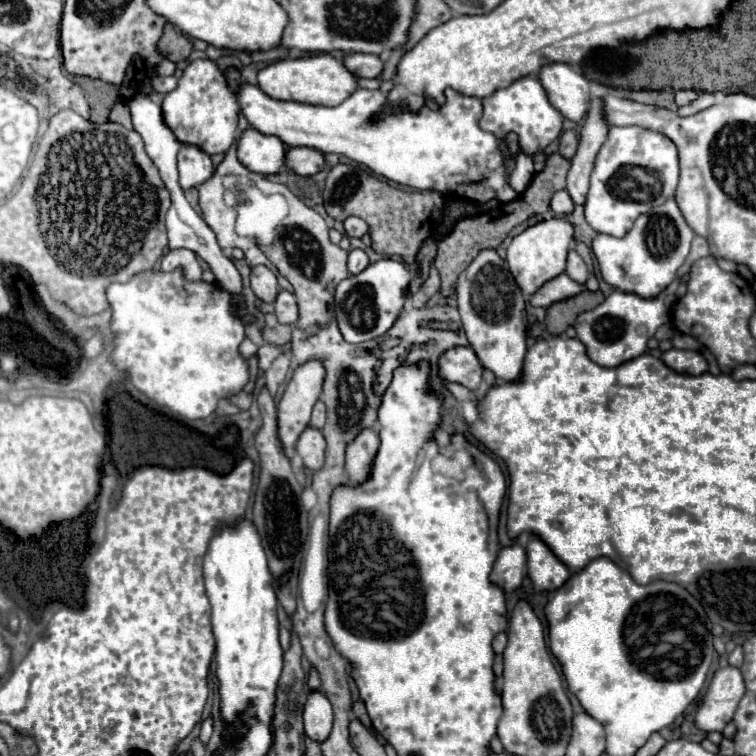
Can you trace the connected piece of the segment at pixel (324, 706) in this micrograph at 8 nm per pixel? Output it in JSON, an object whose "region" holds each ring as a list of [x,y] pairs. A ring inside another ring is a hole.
{"region":[[[312,692],[304,706],[306,736],[314,742],[324,742],[332,730],[332,706],[322,692]]]}

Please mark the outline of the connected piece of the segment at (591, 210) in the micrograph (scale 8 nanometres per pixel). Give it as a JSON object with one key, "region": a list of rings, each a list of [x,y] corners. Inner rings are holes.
{"region":[[[608,126],[608,136],[606,142],[602,144],[594,170],[590,176],[590,190],[586,196],[584,212],[586,212],[586,222],[602,234],[610,234],[616,238],[622,238],[630,232],[634,220],[642,214],[646,214],[650,208],[664,204],[666,200],[674,198],[676,184],[678,184],[678,150],[674,142],[656,130],[648,130],[642,126]]]}

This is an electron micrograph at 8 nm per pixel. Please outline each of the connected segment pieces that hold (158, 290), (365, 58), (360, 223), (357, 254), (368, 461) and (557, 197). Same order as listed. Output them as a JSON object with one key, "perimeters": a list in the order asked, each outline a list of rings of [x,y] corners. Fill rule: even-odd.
{"perimeters":[[[[182,268],[172,272],[144,270],[132,276],[128,282],[110,284],[106,288],[106,300],[112,310],[110,330],[114,334],[114,348],[108,360],[118,370],[126,372],[134,388],[156,404],[178,416],[204,420],[216,412],[216,406],[222,398],[230,400],[248,384],[248,360],[238,350],[240,342],[246,338],[244,324],[234,312],[232,294],[220,284],[186,280]]],[[[348,54],[342,62],[356,78],[378,78],[384,68],[384,62],[372,54]]],[[[348,216],[342,224],[344,224],[344,230],[346,230],[348,238],[360,238],[368,232],[368,224],[358,216]]],[[[350,250],[350,256],[348,256],[348,270],[350,270],[350,274],[362,272],[368,264],[370,264],[370,260],[368,260],[364,250]]],[[[372,428],[360,432],[360,436],[356,436],[356,440],[348,446],[346,468],[350,484],[360,486],[370,478],[378,448],[380,448],[380,438]]],[[[560,190],[560,192],[556,192],[556,194],[552,196],[550,208],[554,210],[554,214],[562,216],[562,214],[568,214],[568,212],[574,210],[574,202],[572,202],[572,198],[568,196],[566,190]]]]}

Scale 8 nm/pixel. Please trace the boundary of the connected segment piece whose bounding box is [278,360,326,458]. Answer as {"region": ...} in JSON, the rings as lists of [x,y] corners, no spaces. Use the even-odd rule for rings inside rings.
{"region":[[[308,360],[294,370],[290,382],[286,384],[284,394],[280,396],[280,402],[278,402],[278,436],[280,436],[280,442],[282,442],[288,458],[292,458],[296,452],[296,440],[298,440],[300,432],[310,424],[310,412],[312,412],[312,406],[316,404],[316,400],[320,398],[324,376],[326,376],[324,364],[320,360]]]}

